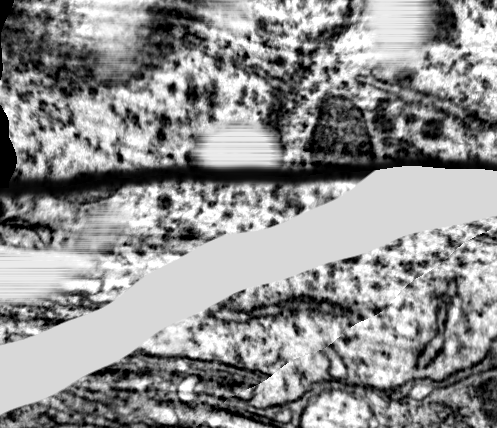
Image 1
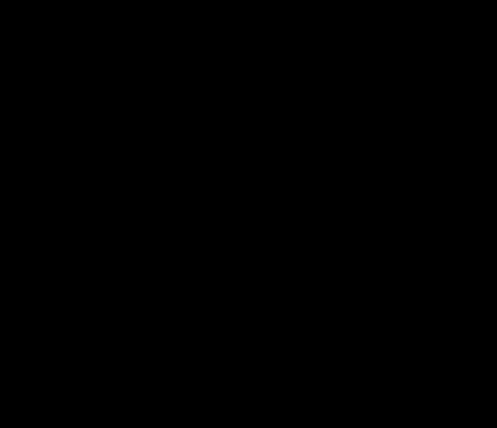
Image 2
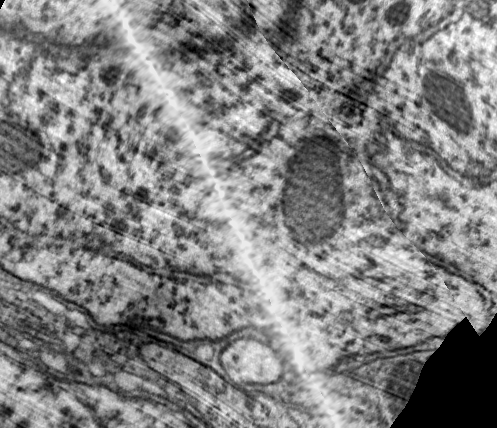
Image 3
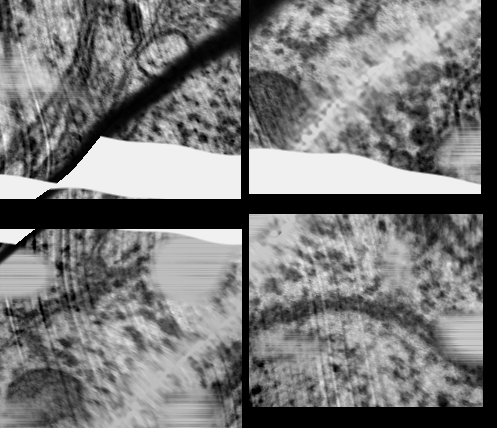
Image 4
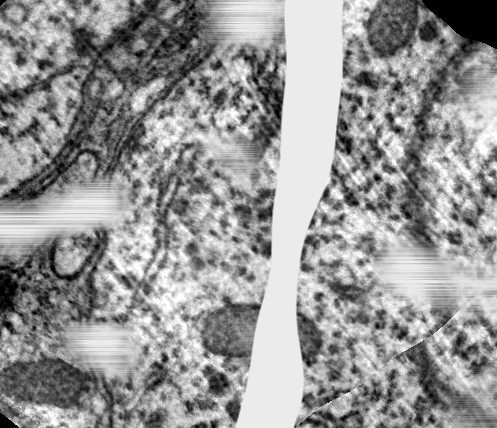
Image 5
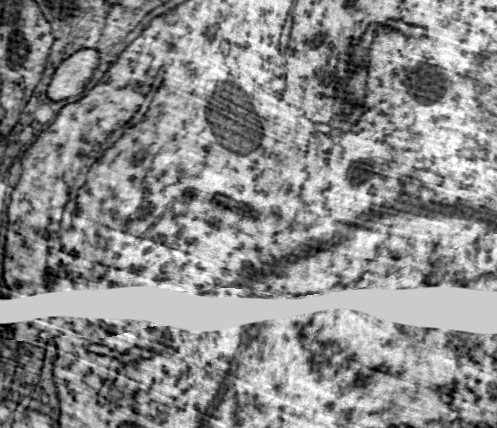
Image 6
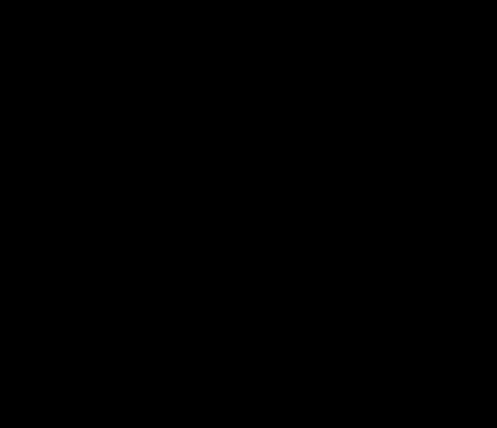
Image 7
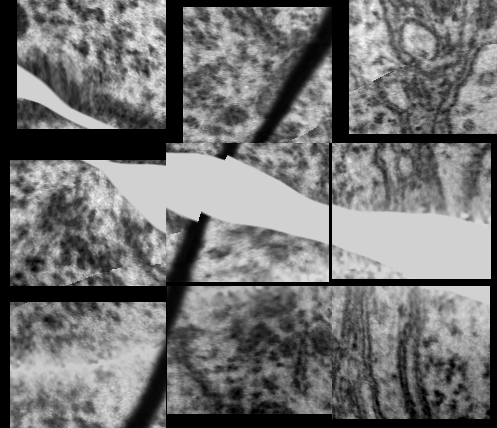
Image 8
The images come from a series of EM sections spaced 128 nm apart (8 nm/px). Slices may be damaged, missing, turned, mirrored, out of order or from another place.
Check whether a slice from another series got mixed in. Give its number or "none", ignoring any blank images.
none

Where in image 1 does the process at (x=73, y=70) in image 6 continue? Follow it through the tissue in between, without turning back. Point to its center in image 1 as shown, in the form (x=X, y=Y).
(x=336, y=413)

